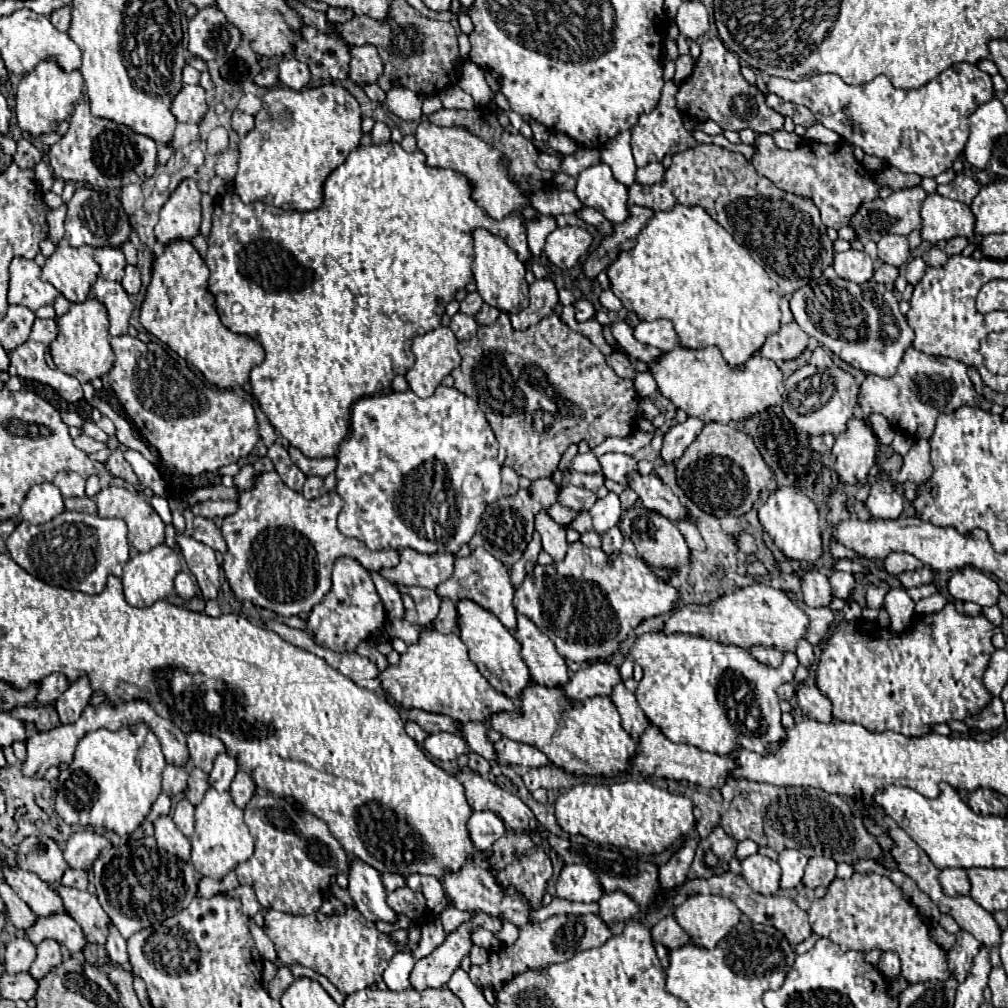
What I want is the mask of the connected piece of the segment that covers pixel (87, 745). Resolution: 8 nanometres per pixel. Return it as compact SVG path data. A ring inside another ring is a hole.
M144 724L118 732L88 732L78 742L66 774L58 778L54 808L68 826L100 826L118 836L128 836L146 820L158 798L164 768L166 760L160 742Z

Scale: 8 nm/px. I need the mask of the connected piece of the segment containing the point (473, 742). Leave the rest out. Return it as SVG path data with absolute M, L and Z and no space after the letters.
M466 722L466 724L458 724L462 730L462 736L466 738L468 746L472 752L484 756L486 760L496 760L496 752L492 742L486 738L486 726L480 722Z

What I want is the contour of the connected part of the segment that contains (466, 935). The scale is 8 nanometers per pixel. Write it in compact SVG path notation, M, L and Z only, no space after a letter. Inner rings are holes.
M476 912L476 918L462 924L458 930L450 932L442 946L438 946L426 958L416 960L414 970L410 974L410 986L414 990L446 986L454 968L460 966L462 956L466 956L470 952L470 948L472 948L470 930L476 926L482 926L486 930L500 930L502 918L492 918L484 912Z

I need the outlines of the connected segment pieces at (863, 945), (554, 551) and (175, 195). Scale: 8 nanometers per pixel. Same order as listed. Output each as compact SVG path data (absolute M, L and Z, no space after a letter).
M856 872L850 880L836 878L828 886L826 896L812 904L808 916L814 934L830 938L842 950L870 952L880 948L898 952L902 960L902 976L908 984L950 978L946 968L946 952L930 938L928 924L920 918L918 910L886 876Z
M546 510L536 514L536 532L542 538L542 548L556 560L560 562L566 556L568 550L568 542L566 542L566 528L558 526L548 514Z
M182 180L182 184L172 192L160 210L160 220L154 230L164 246L174 240L190 242L200 234L200 196L202 194L194 180Z

